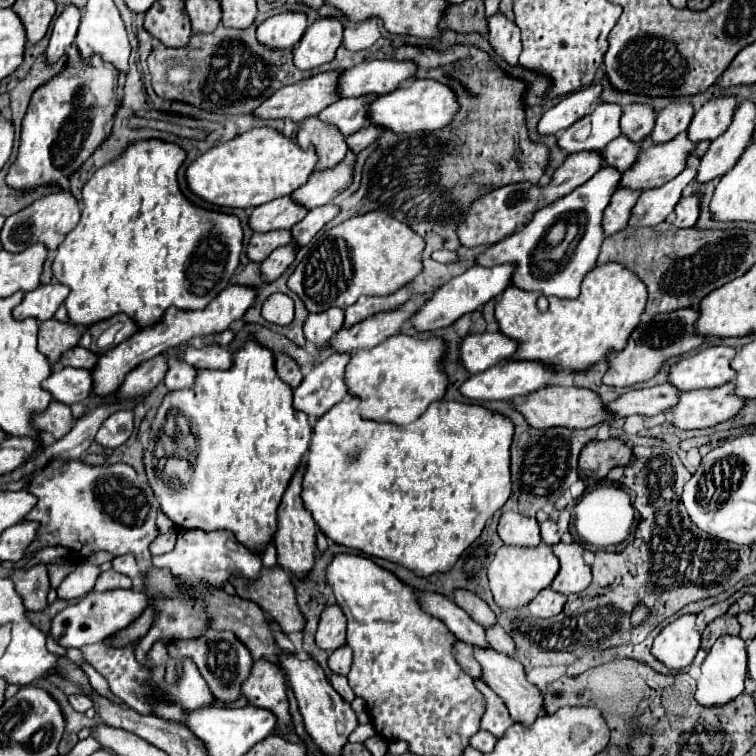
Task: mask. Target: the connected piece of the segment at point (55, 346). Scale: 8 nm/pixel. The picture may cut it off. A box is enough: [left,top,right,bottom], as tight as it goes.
[38,318,88,364]

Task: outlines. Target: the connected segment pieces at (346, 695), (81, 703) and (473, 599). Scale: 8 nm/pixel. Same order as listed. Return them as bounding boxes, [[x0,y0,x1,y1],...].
[[330,674,354,702],[68,694,94,712],[454,588,496,626]]

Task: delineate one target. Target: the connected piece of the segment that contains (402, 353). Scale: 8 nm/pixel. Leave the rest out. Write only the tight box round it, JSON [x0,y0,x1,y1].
[346,334,448,424]

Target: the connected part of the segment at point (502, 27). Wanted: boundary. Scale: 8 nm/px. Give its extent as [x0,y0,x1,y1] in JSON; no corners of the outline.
[488,10,522,64]

